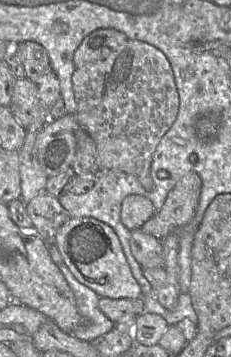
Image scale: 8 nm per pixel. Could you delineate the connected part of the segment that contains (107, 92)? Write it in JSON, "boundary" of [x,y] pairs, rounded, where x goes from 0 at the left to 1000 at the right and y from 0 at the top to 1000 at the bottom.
{"boundary":[[[554,109],[459,165],[329,190],[312,232],[333,286],[325,325],[411,398],[433,482],[502,476],[576,490],[632,532],[658,535],[658,443],[693,392],[762,336],[775,308],[775,263],[723,160],[654,123]]]}

